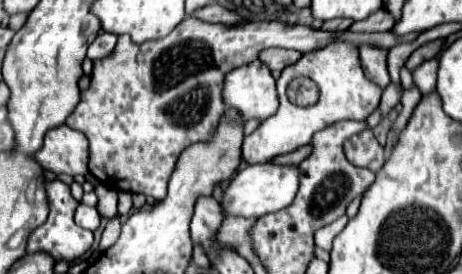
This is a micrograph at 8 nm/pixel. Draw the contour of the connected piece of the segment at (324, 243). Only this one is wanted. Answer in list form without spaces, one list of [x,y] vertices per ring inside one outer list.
[[[343,216],[343,218],[339,218],[335,224],[331,224],[331,226],[325,226],[323,230],[317,230],[317,234],[315,234],[315,244],[319,246],[319,248],[323,248],[323,250],[331,250],[331,242],[333,242],[333,238],[345,228],[345,224],[347,224],[347,216]]]

